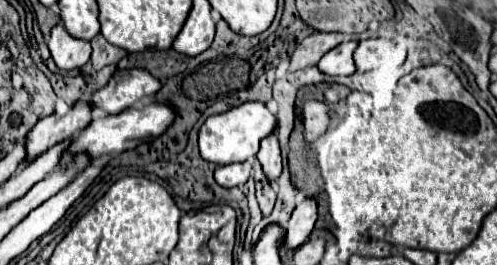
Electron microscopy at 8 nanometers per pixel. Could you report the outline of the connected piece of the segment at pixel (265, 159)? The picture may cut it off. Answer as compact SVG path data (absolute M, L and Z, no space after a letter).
M273 134L261 142L261 150L257 154L257 160L261 162L263 174L269 180L269 184L275 186L275 182L281 176L281 152L279 152L277 134Z

